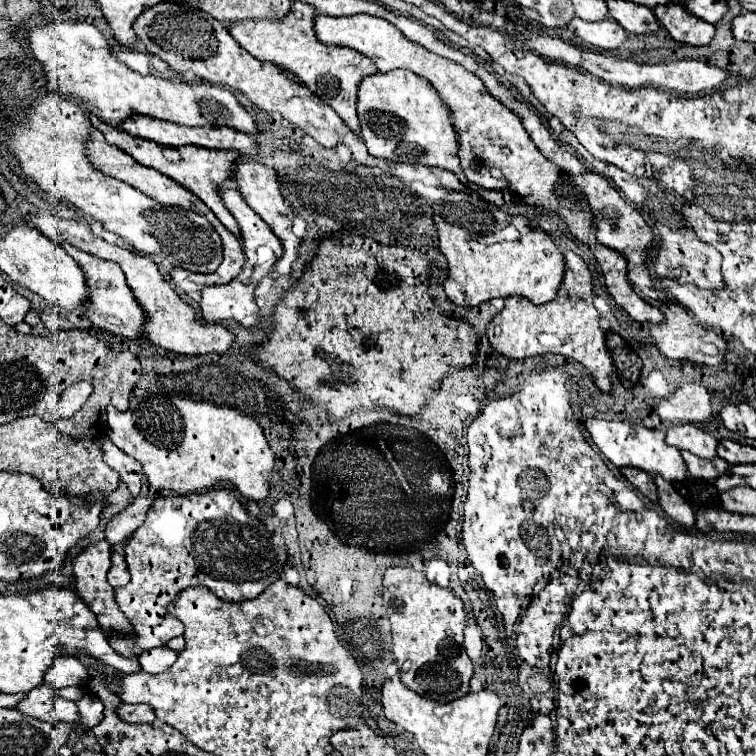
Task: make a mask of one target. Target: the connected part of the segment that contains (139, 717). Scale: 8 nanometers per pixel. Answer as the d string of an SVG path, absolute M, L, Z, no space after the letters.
M121 703L115 713L125 721L125 723L151 723L155 721L155 713L147 705L125 705Z

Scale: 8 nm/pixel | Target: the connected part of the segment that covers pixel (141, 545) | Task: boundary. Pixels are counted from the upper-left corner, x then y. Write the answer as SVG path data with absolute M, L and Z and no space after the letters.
M207 491L201 495L161 495L147 511L145 523L129 537L125 545L125 561L131 573L131 581L115 589L115 601L125 617L131 621L131 635L115 635L111 631L109 645L123 657L139 659L145 651L163 647L169 639L183 635L183 623L167 613L167 603L183 589L205 585L221 599L243 601L255 599L267 585L279 579L287 561L285 549L273 545L271 535L259 519L253 519L233 491Z

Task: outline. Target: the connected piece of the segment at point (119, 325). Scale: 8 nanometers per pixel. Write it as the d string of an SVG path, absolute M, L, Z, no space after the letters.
M61 243L61 247L81 265L81 269L85 271L87 277L87 285L89 285L89 303L87 303L87 317L101 329L113 333L113 335L121 335L127 339L143 339L143 323L145 323L145 315L143 315L143 307L139 307L139 303L135 303L135 295L131 295L131 289L125 283L125 275L121 271L121 267L117 263L111 261L103 261L99 257L87 255L85 251L79 251L75 247L71 247L69 243Z

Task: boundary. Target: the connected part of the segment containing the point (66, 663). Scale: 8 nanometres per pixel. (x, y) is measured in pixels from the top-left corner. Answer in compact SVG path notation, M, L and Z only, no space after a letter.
M57 655L53 667L45 675L45 683L49 683L53 689L79 685L81 681L87 681L89 673L83 667L83 663L77 657L65 657Z

